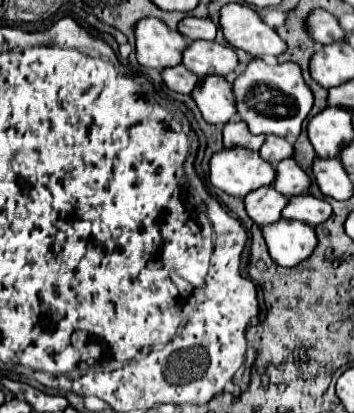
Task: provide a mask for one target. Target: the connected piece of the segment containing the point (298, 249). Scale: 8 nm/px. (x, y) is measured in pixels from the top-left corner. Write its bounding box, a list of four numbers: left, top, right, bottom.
[263,219,317,267]

